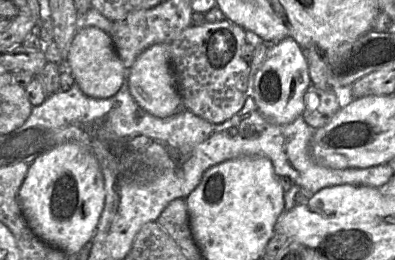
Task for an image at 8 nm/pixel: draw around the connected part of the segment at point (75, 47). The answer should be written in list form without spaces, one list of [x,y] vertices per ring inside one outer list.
[[[87,26],[76,32],[66,63],[82,92],[92,98],[112,97],[126,78],[127,69],[115,50],[111,36],[97,27]]]

